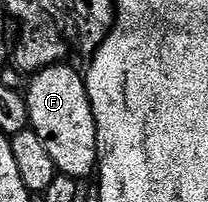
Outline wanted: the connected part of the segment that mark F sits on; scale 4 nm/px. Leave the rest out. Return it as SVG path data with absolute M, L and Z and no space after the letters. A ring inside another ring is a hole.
M58 64L38 70L28 79L29 90L26 89L24 95L29 109L29 125L39 140L43 140L58 171L84 180L97 168L97 125L82 71L69 65Z

